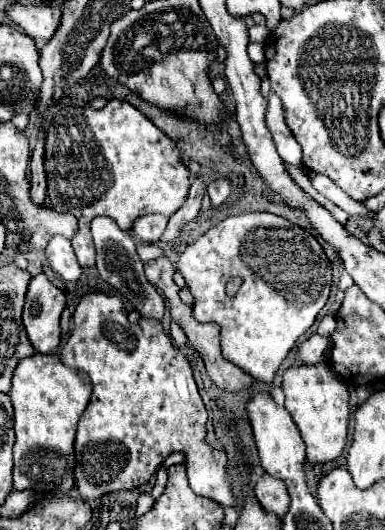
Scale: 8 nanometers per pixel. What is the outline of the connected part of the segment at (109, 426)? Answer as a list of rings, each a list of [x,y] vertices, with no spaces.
[[[88,293],[80,299],[74,315],[74,327],[66,345],[62,347],[60,359],[74,369],[80,369],[92,379],[92,395],[86,411],[78,421],[76,433],[76,487],[84,501],[96,501],[104,493],[136,489],[144,485],[158,467],[162,467],[164,459],[176,451],[186,453],[188,479],[194,493],[202,497],[210,497],[224,507],[236,505],[234,481],[228,473],[228,457],[226,451],[214,449],[206,443],[206,421],[208,413],[198,393],[198,385],[192,375],[190,361],[186,353],[176,349],[162,329],[162,325],[154,319],[140,319],[138,323],[130,323],[126,319],[124,303],[106,293]]]

